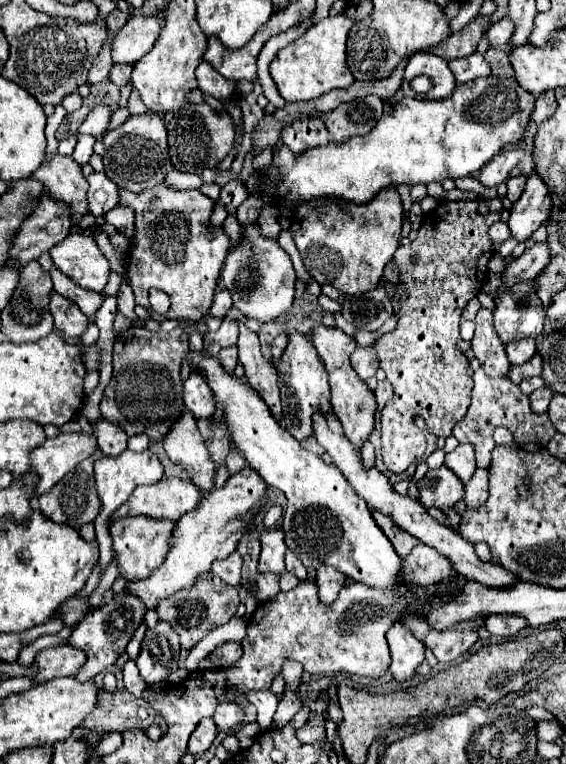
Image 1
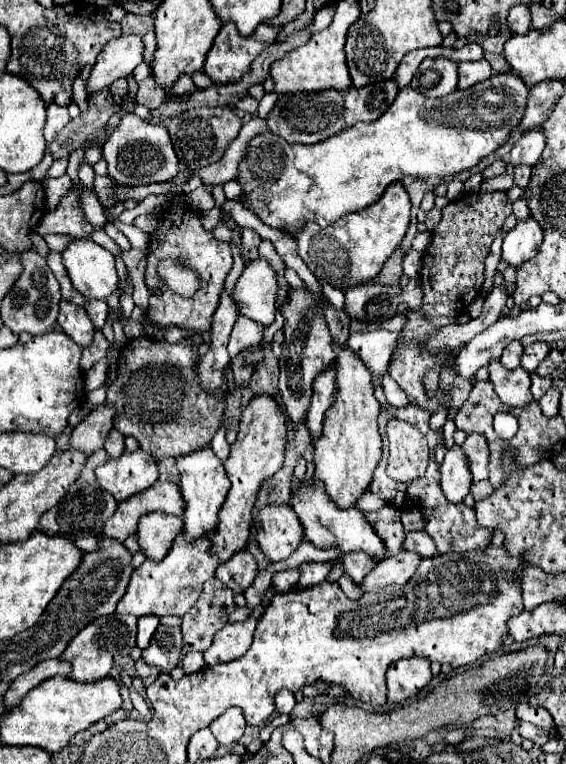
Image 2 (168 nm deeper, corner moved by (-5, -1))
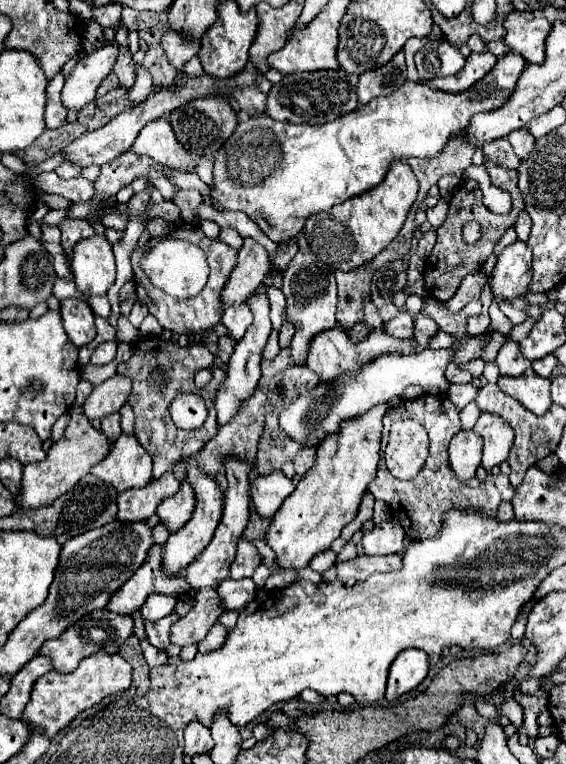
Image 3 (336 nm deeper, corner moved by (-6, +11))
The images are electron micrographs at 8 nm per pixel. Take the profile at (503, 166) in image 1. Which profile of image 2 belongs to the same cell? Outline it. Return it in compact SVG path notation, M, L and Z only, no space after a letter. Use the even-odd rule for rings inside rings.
M527 130L523 132L521 140L513 146L511 150L511 156L509 156L509 164L515 166L515 164L537 164L541 152L545 148L545 134L539 130Z

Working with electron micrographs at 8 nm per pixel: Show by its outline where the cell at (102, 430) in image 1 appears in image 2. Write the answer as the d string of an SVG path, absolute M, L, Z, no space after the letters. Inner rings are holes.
M115 428L109 432L109 436L107 436L107 440L105 440L105 450L107 450L107 454L109 454L111 458L119 458L121 452L125 452L123 440L125 440L125 436L123 436L121 432L117 432Z

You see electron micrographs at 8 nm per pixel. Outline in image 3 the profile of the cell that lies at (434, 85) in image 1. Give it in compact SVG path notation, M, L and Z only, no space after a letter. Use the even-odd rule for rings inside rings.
M444 38L434 40L416 52L416 68L420 80L446 78L462 70L464 56L458 48L448 44Z

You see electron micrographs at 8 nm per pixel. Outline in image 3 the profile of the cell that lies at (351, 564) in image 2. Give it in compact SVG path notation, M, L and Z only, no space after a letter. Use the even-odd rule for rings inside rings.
M388 518L374 526L370 532L364 532L362 546L368 556L384 556L402 552L404 550L402 540L404 540L402 524L396 518Z

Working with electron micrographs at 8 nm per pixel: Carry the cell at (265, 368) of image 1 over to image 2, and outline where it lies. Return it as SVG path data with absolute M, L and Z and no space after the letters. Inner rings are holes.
M257 394L245 408L239 422L237 440L231 446L229 458L223 462L227 478L231 480L231 488L219 512L219 528L211 538L211 550L209 550L213 552L213 556L217 556L219 564L223 564L223 560L229 560L229 556L237 554L241 548L247 546L253 524L251 510L257 498L257 490L261 488L263 480L273 476L277 468L281 468L283 464L283 446L285 446L283 436L286 436L286 420L282 413L277 412L275 398L269 394Z

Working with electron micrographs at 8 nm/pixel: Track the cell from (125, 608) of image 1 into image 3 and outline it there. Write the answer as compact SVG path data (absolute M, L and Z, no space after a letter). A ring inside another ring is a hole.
M98 610L98 612L90 612L86 616L82 616L82 620L78 620L78 624L72 624L70 628L66 628L66 632L62 632L62 636L48 640L46 644L42 644L40 654L46 654L54 660L54 670L58 672L74 672L76 666L80 664L82 658L104 650L106 654L116 654L118 648L126 642L128 636L134 634L134 620L128 614L114 614L110 610Z

